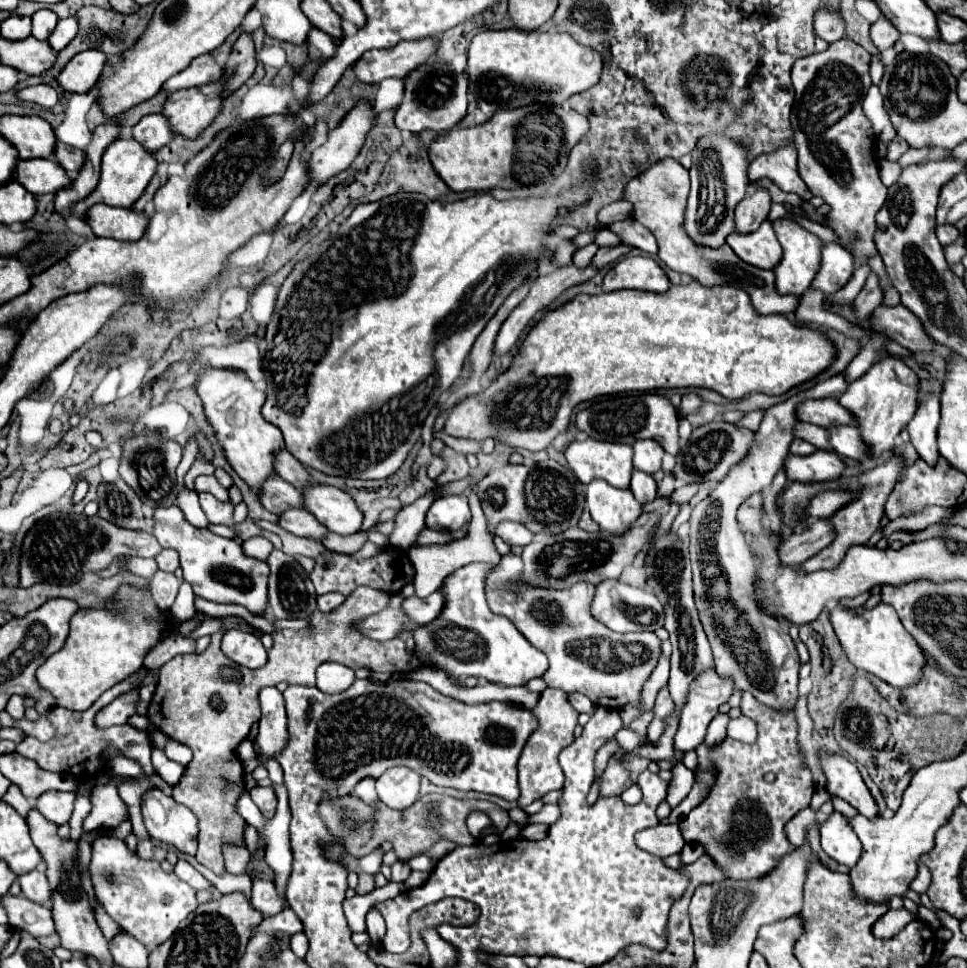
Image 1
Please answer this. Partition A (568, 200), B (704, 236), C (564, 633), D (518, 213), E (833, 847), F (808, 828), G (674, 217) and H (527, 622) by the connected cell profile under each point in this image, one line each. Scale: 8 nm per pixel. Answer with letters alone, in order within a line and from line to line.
A D
B
C H
E
F
G

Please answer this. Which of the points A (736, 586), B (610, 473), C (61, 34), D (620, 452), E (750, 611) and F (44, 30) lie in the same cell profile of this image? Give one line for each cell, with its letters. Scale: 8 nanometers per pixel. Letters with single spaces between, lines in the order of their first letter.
A E
B D
C
F

